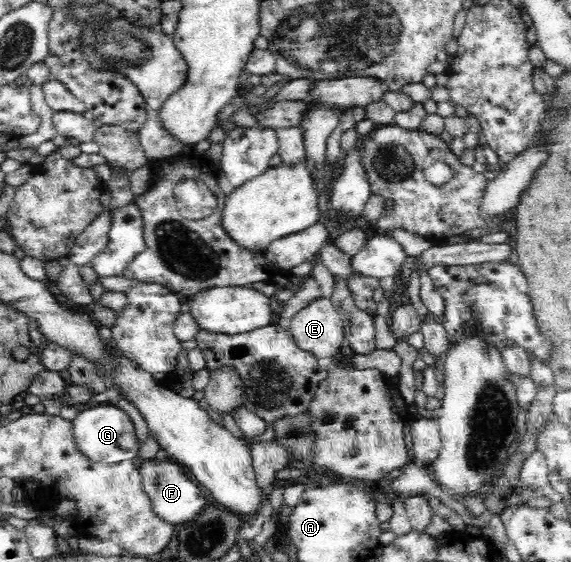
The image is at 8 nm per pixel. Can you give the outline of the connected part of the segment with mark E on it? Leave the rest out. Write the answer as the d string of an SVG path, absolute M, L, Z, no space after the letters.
M316 298L310 301L291 319L289 328L298 348L312 353L316 360L332 358L340 351L345 341L343 321L336 313L331 298Z

